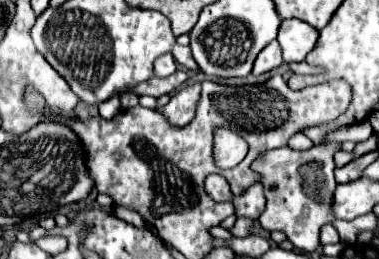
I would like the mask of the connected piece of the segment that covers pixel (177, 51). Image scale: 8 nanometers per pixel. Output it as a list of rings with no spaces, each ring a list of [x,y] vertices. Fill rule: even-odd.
[[[175,45],[173,47],[173,57],[181,63],[181,65],[185,65],[187,69],[191,69],[191,71],[199,71],[199,67],[197,67],[197,63],[195,63],[195,59],[193,59],[193,55],[191,55],[191,49],[189,47],[183,47],[183,45]]]

